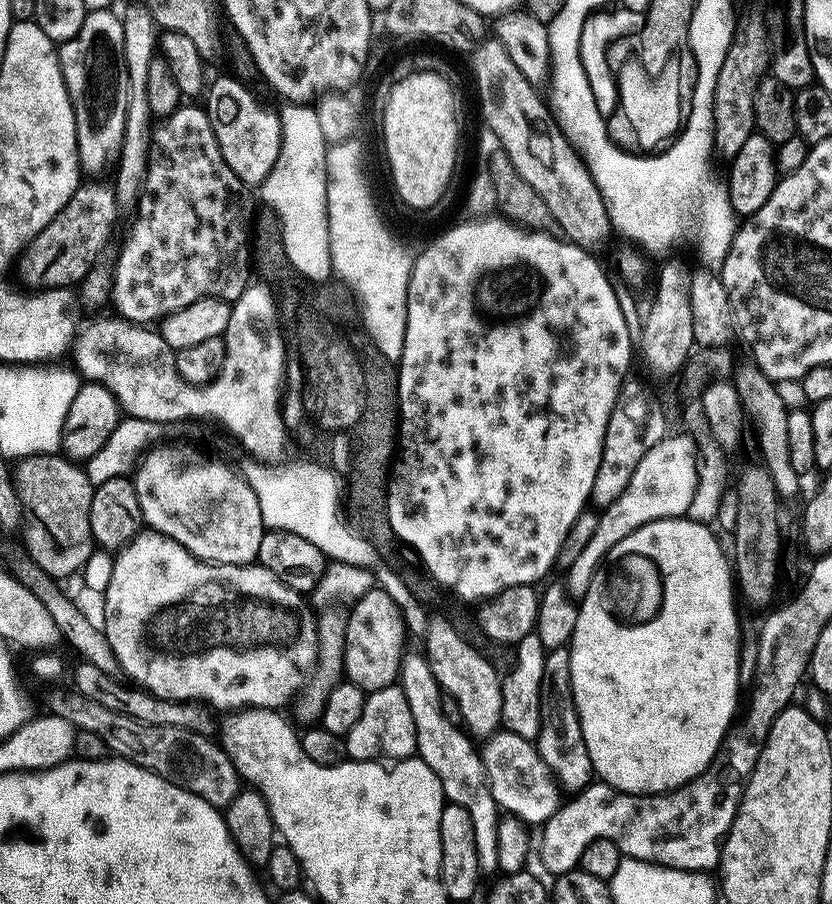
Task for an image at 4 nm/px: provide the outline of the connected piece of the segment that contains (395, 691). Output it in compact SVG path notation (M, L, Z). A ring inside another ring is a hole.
M398 684L385 685L371 691L366 697L358 722L345 735L345 753L354 760L397 760L407 759L416 752L416 731L414 730L413 715L410 712L411 701Z

